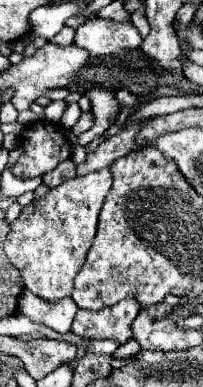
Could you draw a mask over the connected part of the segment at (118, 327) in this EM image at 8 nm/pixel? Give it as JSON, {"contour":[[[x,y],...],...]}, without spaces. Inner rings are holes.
{"contour":[[[123,300],[101,312],[77,310],[71,332],[91,340],[115,340],[123,344],[131,338],[131,324],[137,314],[137,304],[133,304],[133,300]]]}

